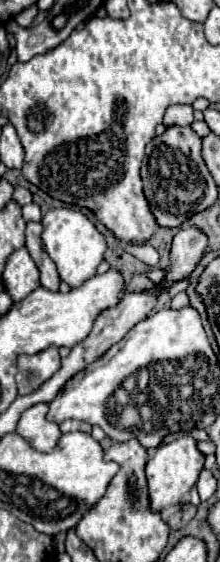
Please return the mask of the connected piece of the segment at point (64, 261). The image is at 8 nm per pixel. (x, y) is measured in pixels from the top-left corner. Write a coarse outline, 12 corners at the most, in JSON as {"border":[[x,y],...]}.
{"border":[[50,209],[44,247],[62,281],[96,275],[106,239],[82,211]]}

